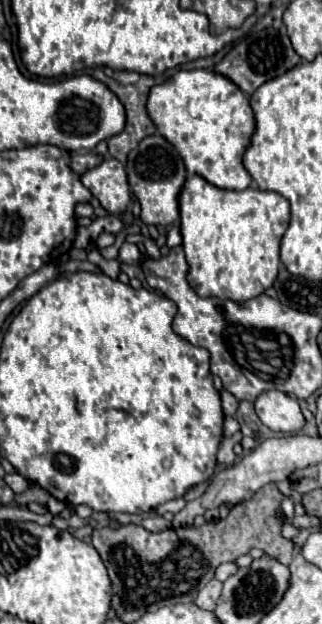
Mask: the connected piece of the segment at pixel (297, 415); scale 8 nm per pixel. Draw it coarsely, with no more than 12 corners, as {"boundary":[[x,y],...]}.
{"boundary":[[281,391],[255,401],[257,417],[273,431],[299,433],[299,403]]}

